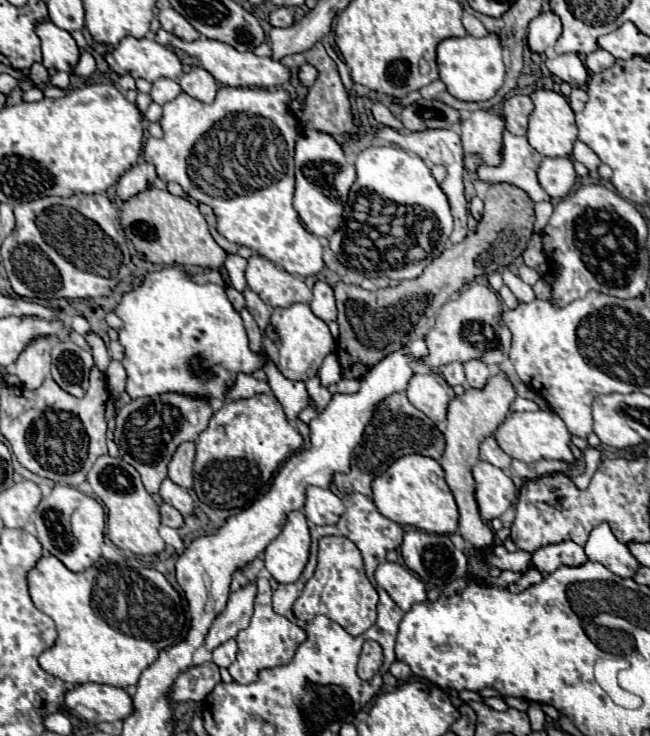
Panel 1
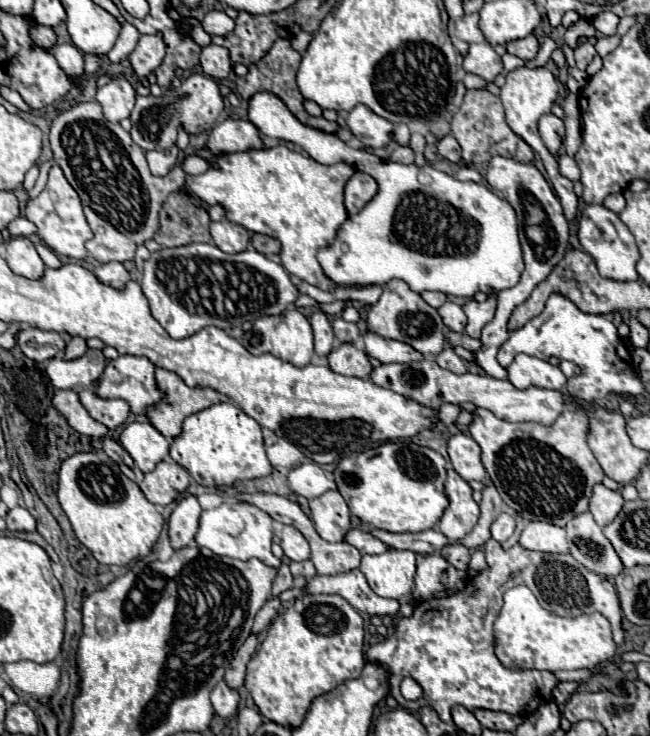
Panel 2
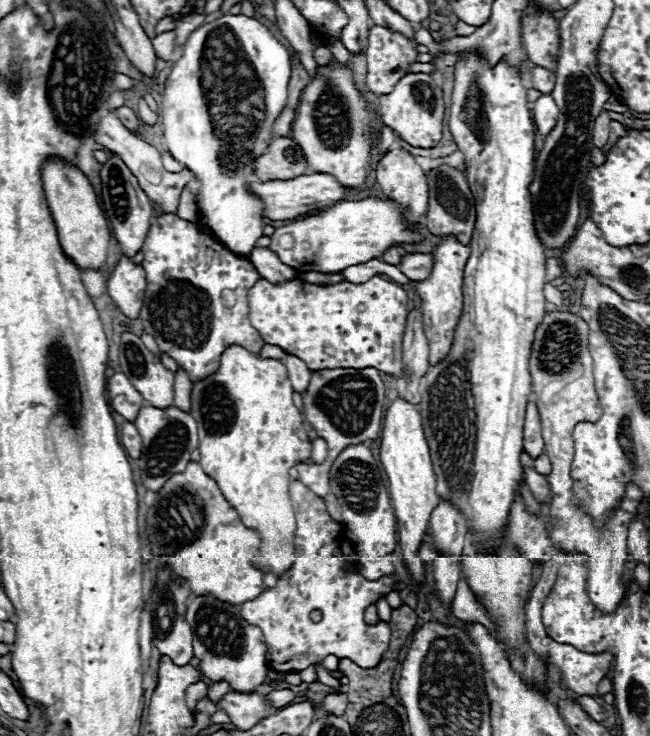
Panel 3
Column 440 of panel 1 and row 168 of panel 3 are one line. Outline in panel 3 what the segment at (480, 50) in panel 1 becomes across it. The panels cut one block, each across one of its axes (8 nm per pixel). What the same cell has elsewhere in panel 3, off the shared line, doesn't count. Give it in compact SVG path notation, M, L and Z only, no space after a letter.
M48 158L42 164L42 186L64 254L80 268L102 268L106 264L110 228L88 176L78 166L72 166L62 158Z

